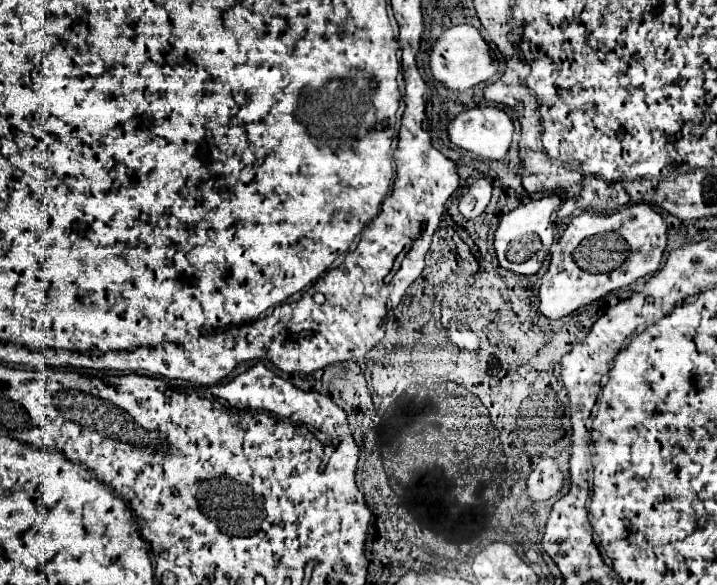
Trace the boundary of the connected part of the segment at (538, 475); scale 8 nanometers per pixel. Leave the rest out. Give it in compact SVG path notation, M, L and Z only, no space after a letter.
M542 458L528 476L528 494L532 500L548 500L556 496L564 486L564 474L554 458Z

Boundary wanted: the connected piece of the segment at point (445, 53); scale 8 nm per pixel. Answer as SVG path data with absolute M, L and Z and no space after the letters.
M470 24L452 26L450 30L442 32L436 40L432 54L430 54L430 70L432 76L442 82L450 90L468 90L476 84L488 82L500 70L500 56L498 52L480 36L480 32Z

